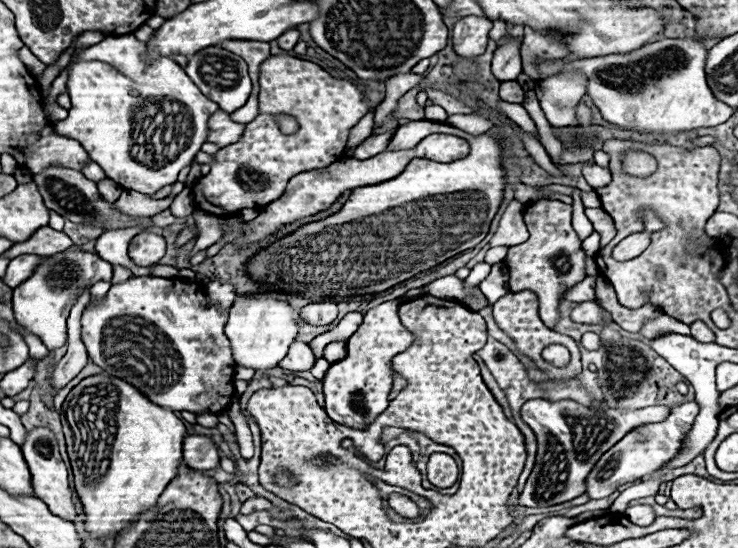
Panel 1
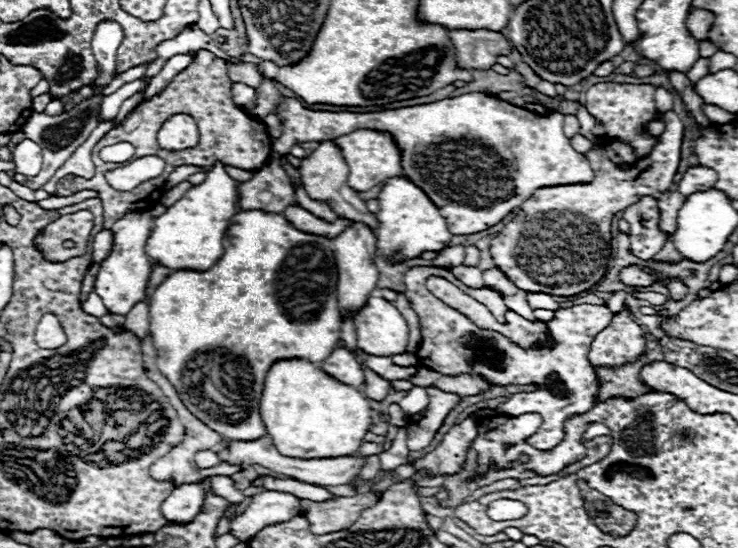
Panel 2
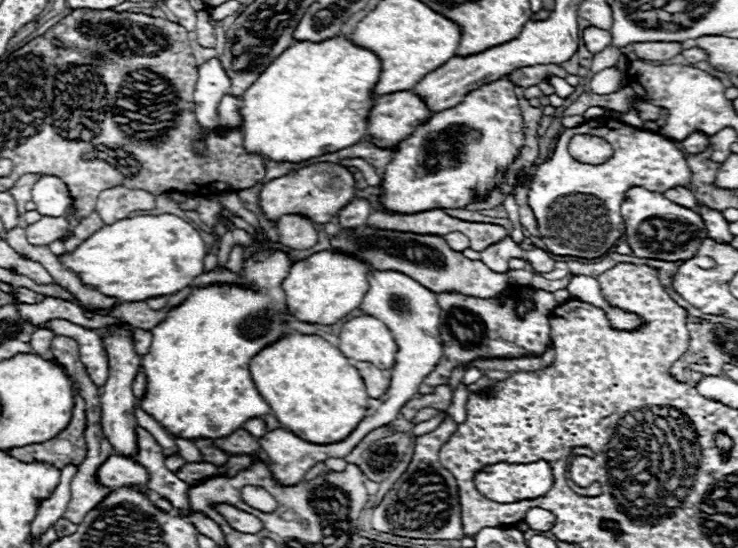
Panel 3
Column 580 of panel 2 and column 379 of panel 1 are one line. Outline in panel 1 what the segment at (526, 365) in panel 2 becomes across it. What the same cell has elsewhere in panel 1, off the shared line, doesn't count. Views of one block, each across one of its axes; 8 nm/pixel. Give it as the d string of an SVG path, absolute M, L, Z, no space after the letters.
M398 298L368 310L363 323L346 342L346 356L328 368L328 374L322 380L326 396L324 410L334 422L350 428L364 428L386 410L394 376L390 358L406 350L415 339L400 322L398 308L402 303Z

